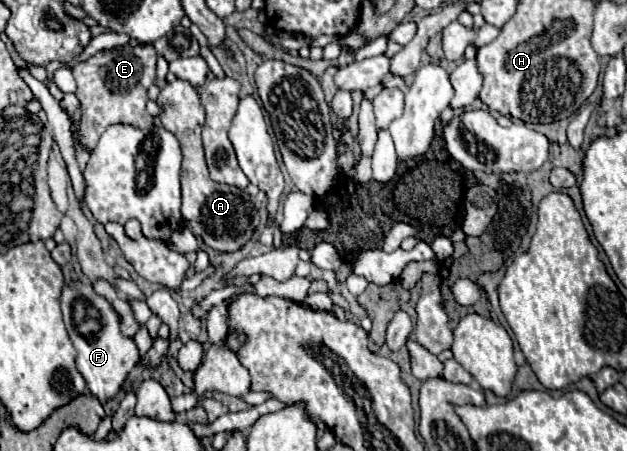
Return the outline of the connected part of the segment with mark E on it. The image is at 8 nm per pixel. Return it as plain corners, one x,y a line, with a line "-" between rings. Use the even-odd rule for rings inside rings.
127,44
121,48
111,48
97,52
85,62
73,68
77,80
77,96
81,100
81,136
87,150
93,150
99,136
111,124
131,124
135,128
147,130
153,126
153,116
145,110
147,88
155,82
155,48
141,44

